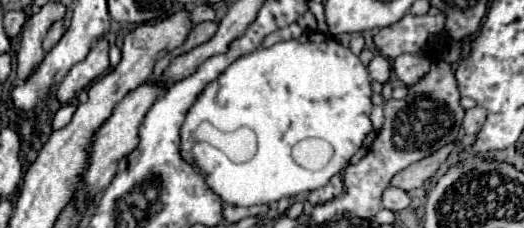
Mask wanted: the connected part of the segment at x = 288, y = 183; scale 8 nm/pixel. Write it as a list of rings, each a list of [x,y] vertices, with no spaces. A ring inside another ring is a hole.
[[[309,32],[299,40],[257,48],[237,58],[213,80],[187,112],[181,128],[181,156],[189,162],[193,160],[195,130],[201,122],[237,132],[235,140],[249,140],[249,152],[245,158],[235,160],[223,156],[221,172],[205,174],[205,182],[225,204],[271,204],[317,190],[331,176],[345,170],[349,158],[363,146],[365,136],[371,132],[371,110],[371,84],[363,62],[337,40],[321,32]],[[307,138],[319,138],[331,146],[325,166],[305,168],[293,160],[291,152],[295,144]]]

